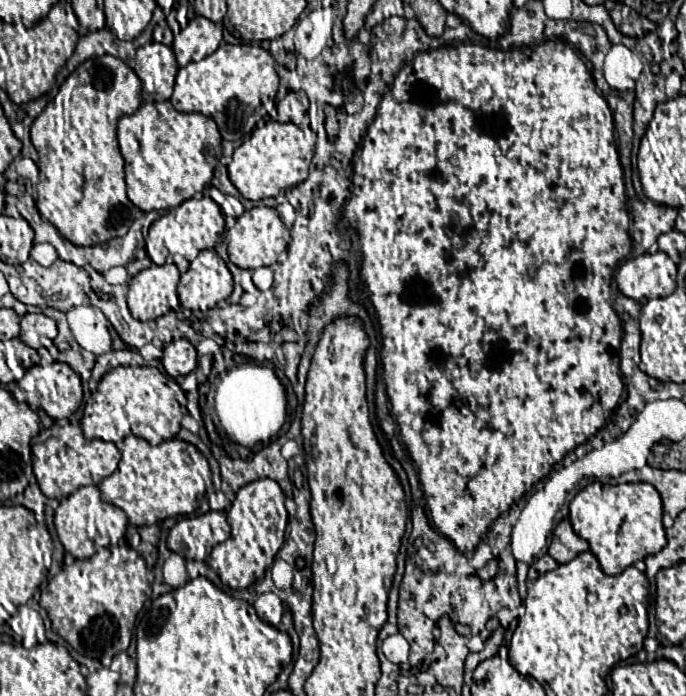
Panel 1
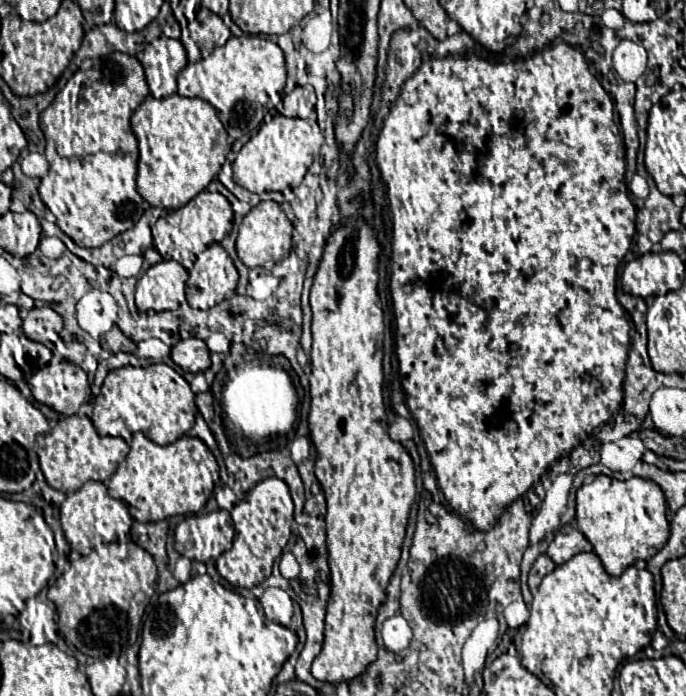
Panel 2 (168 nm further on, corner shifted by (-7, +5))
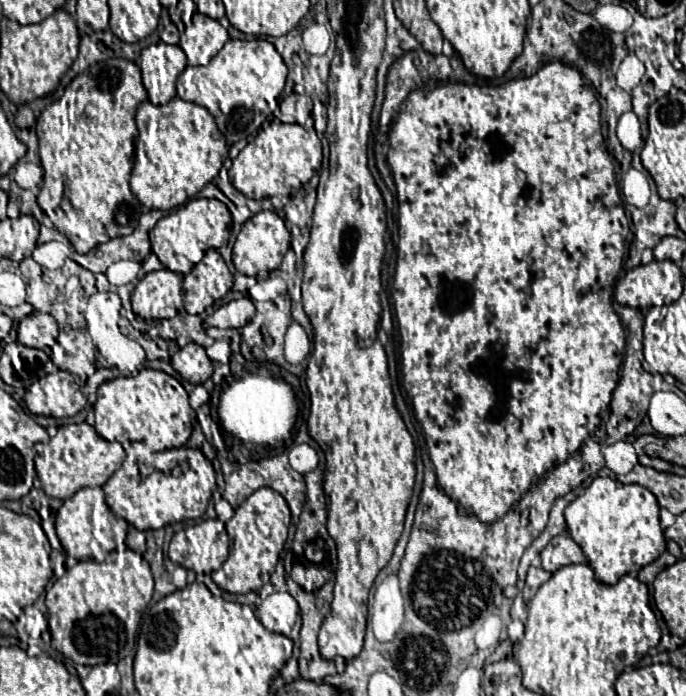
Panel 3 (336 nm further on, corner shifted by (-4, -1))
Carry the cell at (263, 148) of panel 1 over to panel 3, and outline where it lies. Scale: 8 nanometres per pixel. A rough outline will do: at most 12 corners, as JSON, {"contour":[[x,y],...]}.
{"contour":[[271,120],[233,160],[247,198],[289,194],[321,166],[321,142]]}

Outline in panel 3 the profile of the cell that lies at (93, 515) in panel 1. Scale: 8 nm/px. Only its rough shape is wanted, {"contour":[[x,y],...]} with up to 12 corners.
{"contour":[[85,487],[56,512],[65,573],[126,550],[127,521]]}

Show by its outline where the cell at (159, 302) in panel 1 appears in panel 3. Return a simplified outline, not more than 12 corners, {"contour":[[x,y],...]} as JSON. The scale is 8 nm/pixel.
{"contour":[[149,272],[131,296],[145,320],[184,315],[183,278]]}

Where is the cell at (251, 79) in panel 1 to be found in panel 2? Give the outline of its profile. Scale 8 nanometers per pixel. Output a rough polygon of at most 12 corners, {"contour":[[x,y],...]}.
{"contour":[[232,36],[178,74],[178,94],[218,110],[232,138],[279,102],[284,52]]}

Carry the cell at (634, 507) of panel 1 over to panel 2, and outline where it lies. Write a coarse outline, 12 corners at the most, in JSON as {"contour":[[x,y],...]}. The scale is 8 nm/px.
{"contour":[[598,474],[576,528],[620,576],[668,542],[664,492]]}

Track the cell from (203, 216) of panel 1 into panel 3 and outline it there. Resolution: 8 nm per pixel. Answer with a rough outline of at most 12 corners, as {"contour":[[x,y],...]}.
{"contour":[[193,198],[149,237],[159,262],[186,275],[227,244],[231,212]]}

